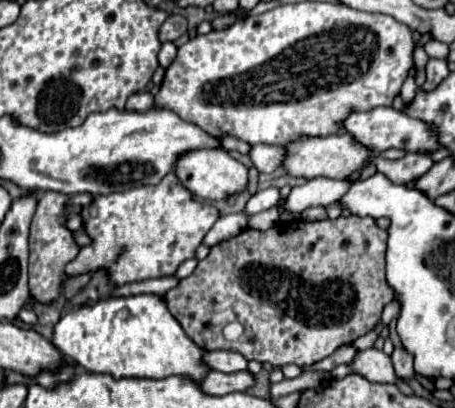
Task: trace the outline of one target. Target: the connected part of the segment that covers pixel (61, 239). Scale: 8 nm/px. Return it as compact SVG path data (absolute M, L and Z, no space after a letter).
M45 191L39 197L37 203L37 211L31 223L31 233L29 233L29 291L31 295L41 301L41 303L49 303L59 295L61 283L67 279L65 275L65 265L75 259L79 245L73 239L73 233L69 229L65 229L63 221L63 203L67 201L67 195L55 195L53 191Z

